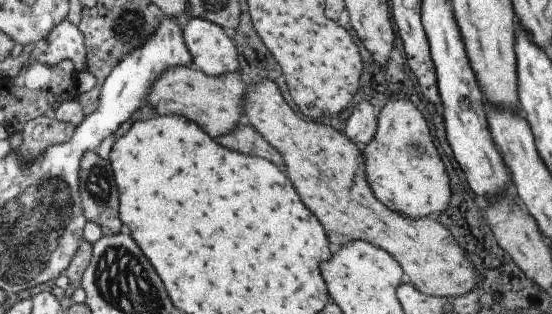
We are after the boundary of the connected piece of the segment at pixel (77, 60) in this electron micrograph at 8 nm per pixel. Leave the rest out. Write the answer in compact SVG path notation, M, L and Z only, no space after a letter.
M66 18L58 22L44 39L38 40L34 45L25 64L39 61L41 64L53 66L61 60L71 60L75 72L85 68L83 33Z

